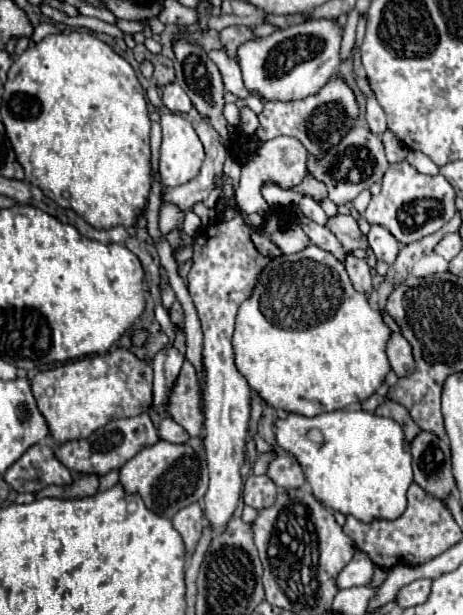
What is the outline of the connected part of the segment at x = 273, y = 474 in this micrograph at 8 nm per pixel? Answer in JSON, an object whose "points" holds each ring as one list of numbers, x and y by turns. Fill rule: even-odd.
{"points":[[290,453,278,455,276,459,272,459,266,475,282,489,298,489,306,483,306,477,304,477,300,463]]}

